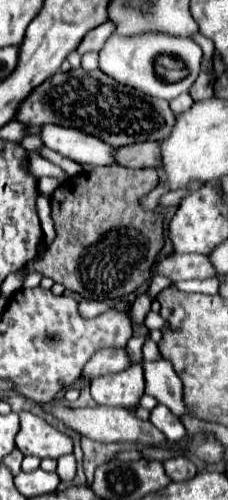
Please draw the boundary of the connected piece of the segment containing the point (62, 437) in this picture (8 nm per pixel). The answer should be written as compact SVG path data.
M20 412L20 432L16 446L24 456L36 458L60 458L72 454L74 442L68 434L50 426L44 418L32 412Z

